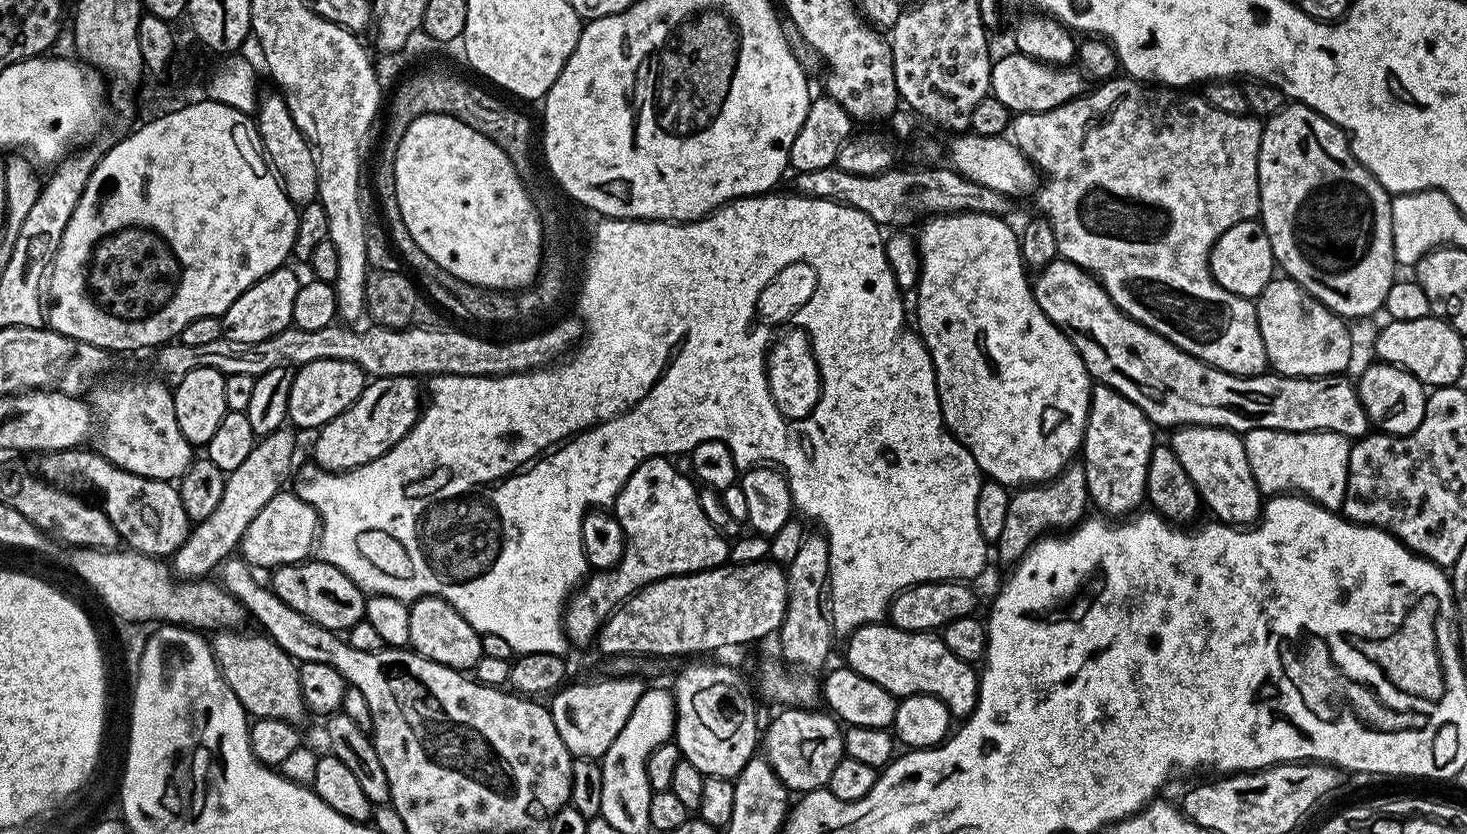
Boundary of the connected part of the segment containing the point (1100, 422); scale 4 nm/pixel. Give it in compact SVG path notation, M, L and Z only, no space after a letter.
M1102 383L1093 387L1084 431L1082 463L1086 470L1088 499L1104 511L1101 513L1105 517L1127 517L1145 503L1146 470L1150 466L1154 443L1152 432L1152 421L1146 418L1141 408L1130 402L1130 398Z

